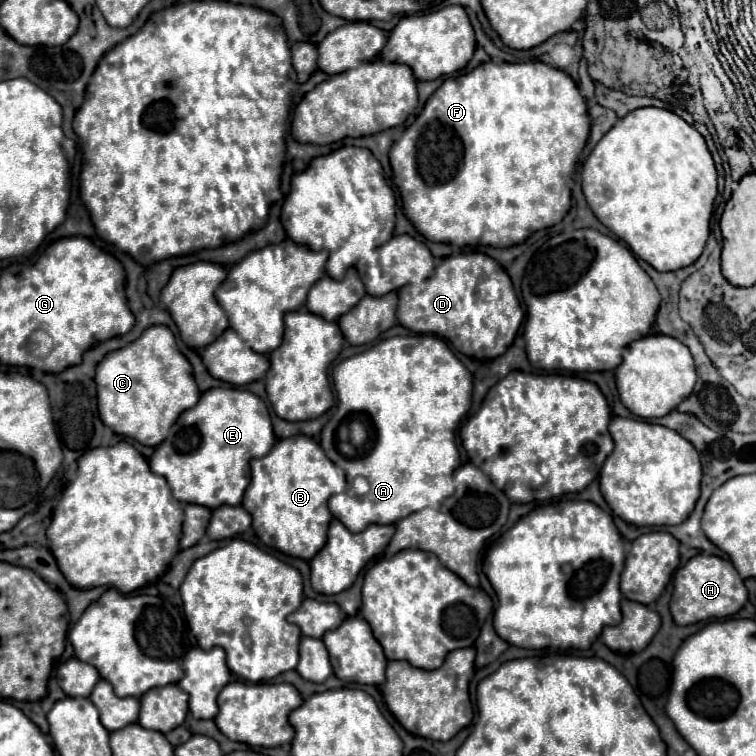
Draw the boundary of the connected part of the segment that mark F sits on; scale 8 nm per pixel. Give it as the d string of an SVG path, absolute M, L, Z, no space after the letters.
M485 62L459 78L447 78L431 94L415 122L393 144L389 160L405 214L427 240L507 248L563 220L571 206L567 178L573 174L587 138L587 102L569 74L543 62Z

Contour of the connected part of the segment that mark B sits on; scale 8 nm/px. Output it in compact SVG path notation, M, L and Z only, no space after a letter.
M305 436L277 440L265 458L253 458L251 482L243 496L243 508L253 516L253 528L263 544L303 560L309 560L321 550L327 538L331 512L327 502L333 494L345 492L345 472L325 458L321 446Z

